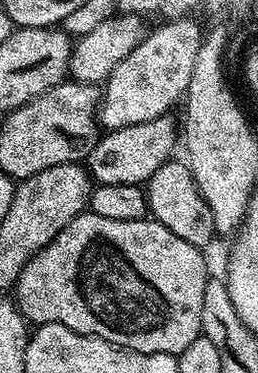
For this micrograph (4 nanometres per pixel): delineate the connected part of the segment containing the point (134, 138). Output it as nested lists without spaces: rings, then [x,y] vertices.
[[[167,114],[160,118],[152,118],[152,122],[144,122],[136,126],[124,126],[113,129],[109,134],[99,135],[96,146],[90,151],[88,157],[88,171],[94,184],[107,184],[108,186],[145,185],[146,181],[171,159],[174,148],[174,139],[179,139],[180,128],[174,125],[173,115]]]

